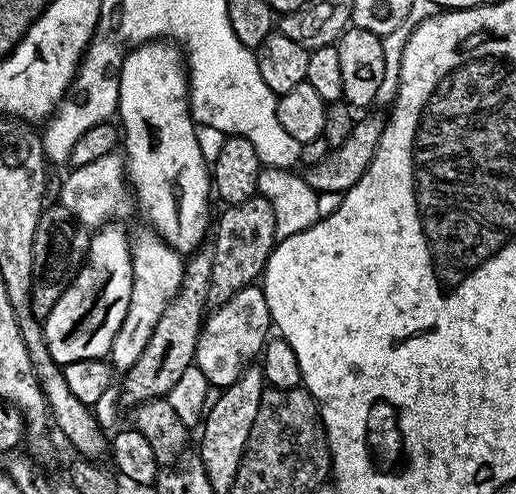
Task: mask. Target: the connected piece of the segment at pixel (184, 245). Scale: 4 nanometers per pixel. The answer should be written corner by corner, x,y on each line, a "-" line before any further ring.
163,39
149,40
147,44
138,44
125,55
120,67
120,107
118,109
118,120
122,125
122,152
126,157
126,179
134,193
135,203
140,204
144,211
147,223
153,233
163,238
170,247
181,254
191,254
201,247
200,239
207,237
210,232
210,220
208,224
208,199
213,199
214,189
210,175
210,164
205,160
202,150
199,148
198,140
195,138
197,123
192,118
192,109
188,103
188,73
186,71
186,60
181,49
175,43
165,42

